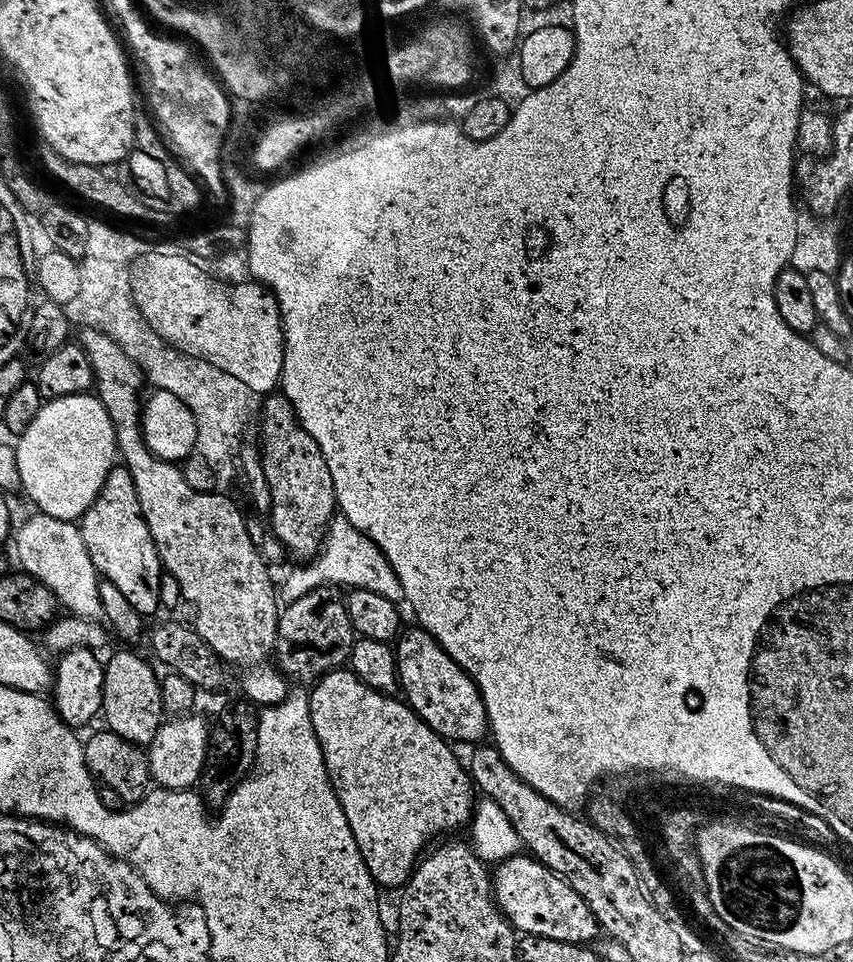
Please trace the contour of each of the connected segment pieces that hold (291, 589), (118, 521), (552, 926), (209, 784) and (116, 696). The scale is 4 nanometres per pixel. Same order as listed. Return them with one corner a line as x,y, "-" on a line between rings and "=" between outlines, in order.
338,514
333,517
325,529
319,552
314,559
303,564
306,565
294,569
284,584
279,585
278,596
284,604
292,604
310,590
327,586
370,590
371,593
381,594
395,604
404,600
402,584
394,574
389,560
382,554
377,544
366,538
345,516
=
114,466
108,471
102,490
98,490
94,502
90,502
78,523
82,542
86,542
90,562
94,562
97,573
114,582
141,616
151,617
151,612
161,607
162,565
154,538
150,538
150,526
142,514
142,506
138,506
138,490
134,490
134,478
130,478
128,468
=
517,854
495,865
492,895
497,908
517,933
526,936
554,938
558,942
587,945
598,933
590,906
556,872
552,872
532,854
=
228,704
220,712
216,724
211,725
208,734
208,755
206,757
206,775
202,799
209,809
219,810
228,801
228,793
236,789
236,785
251,773
256,759
258,746
258,722
260,721
257,709
248,704
=
116,652
112,657
107,657
104,666
104,707
102,720
105,720
107,731
126,738
126,742
147,746
158,734
161,724
166,719
162,690
160,689
161,677
139,656
136,652

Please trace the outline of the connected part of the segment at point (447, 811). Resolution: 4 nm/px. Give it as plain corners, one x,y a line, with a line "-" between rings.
337,670
324,673
319,680
311,685
308,694
308,705
310,706
310,718
314,722
314,734
318,734
318,742
322,746
328,779
332,781
332,789
336,791
338,802
346,814
346,822
350,822
354,842
370,870
372,879
376,881
381,889
396,888
395,890
400,890
408,883
408,877
411,876
412,869
416,867
422,853
429,847
428,840
434,839
439,832
448,832
451,828
458,827
459,824
467,825
471,821
474,811
474,799
472,800
474,785
467,767
462,763
461,757
459,760
452,753
453,745
436,733
425,720
421,720
403,699
397,698
395,700
396,698
395,695
385,694
366,686
351,670

